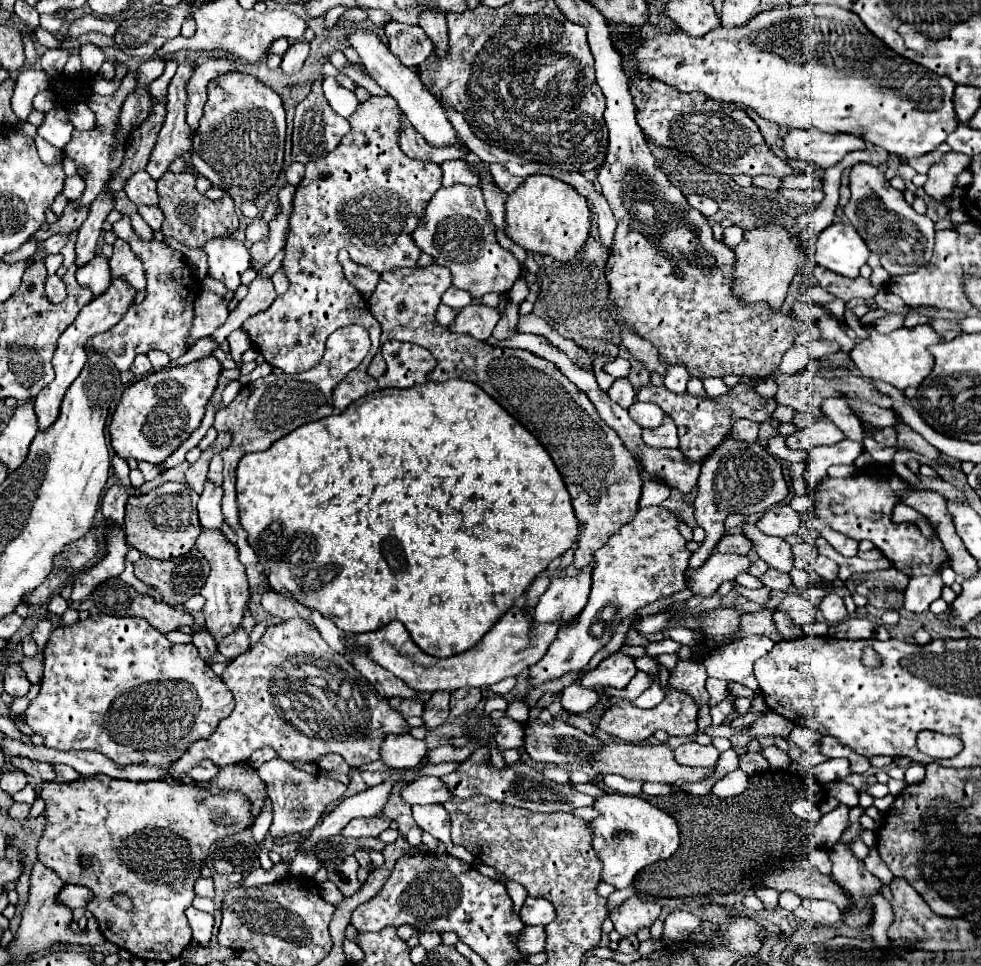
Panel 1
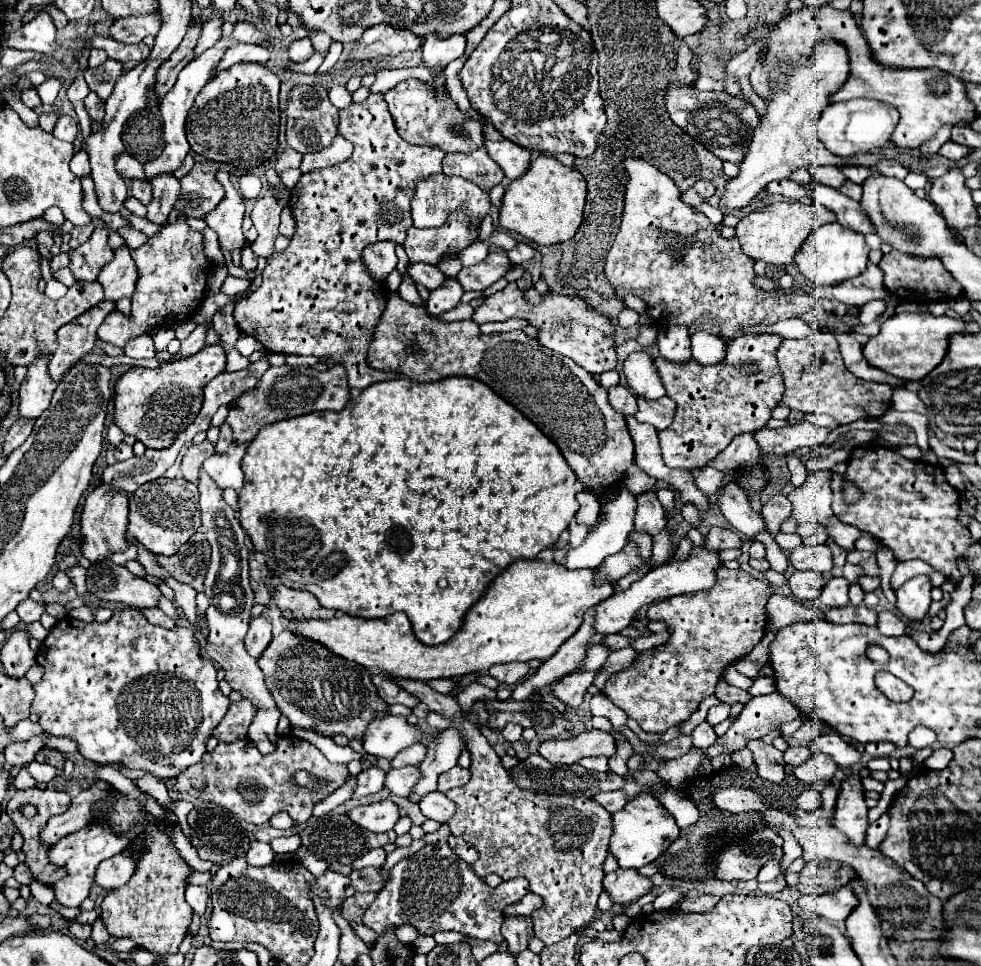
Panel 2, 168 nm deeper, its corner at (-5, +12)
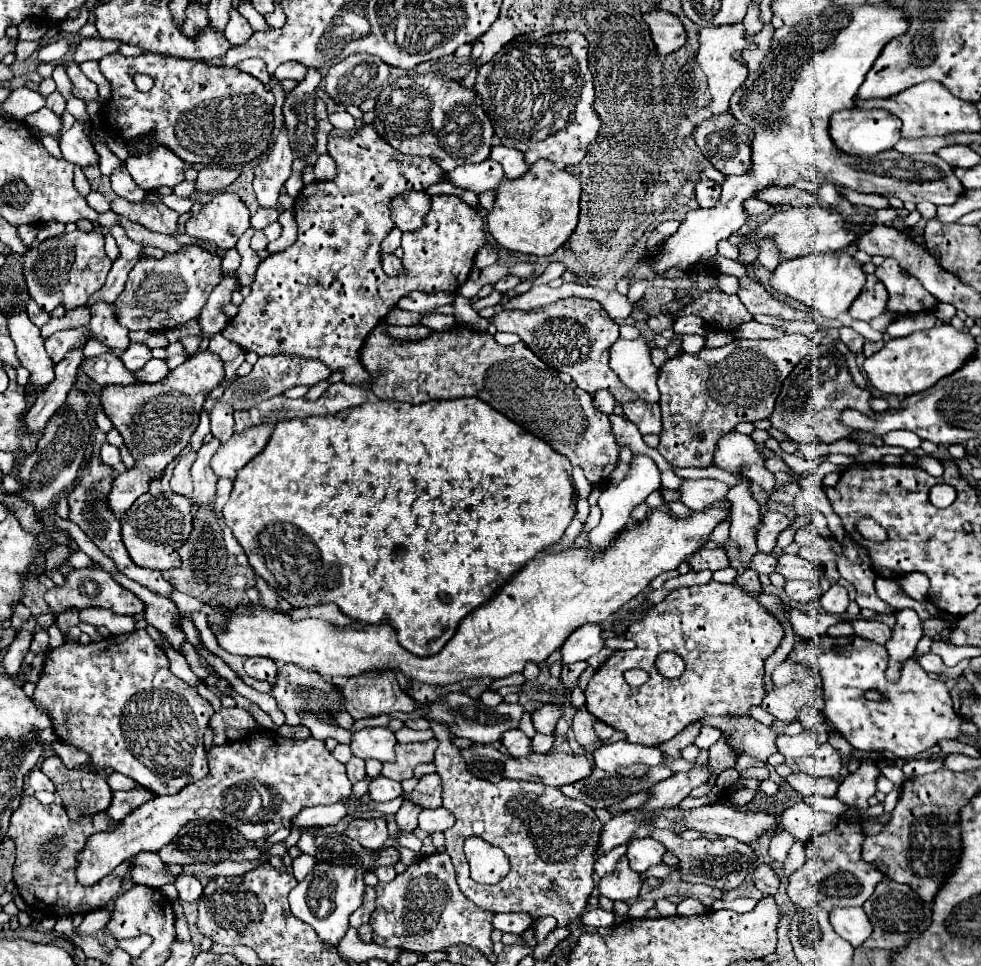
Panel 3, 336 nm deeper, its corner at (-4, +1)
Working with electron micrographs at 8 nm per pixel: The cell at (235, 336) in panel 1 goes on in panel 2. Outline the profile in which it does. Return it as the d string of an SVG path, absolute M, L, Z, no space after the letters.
M238 352L227 353L227 362L225 372L235 372L246 368L250 364L249 359L243 357Z

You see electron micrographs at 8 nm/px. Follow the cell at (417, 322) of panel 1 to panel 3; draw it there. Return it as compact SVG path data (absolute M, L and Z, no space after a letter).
M385 323L377 325L361 353L361 363L371 375L381 369L381 377L375 379L373 387L379 399L425 403L477 395L525 431L547 441L573 465L579 465L591 485L603 487L609 483L621 447L611 435L607 415L595 409L593 397L575 387L569 375L551 371L525 343L503 347L493 335L459 325L421 341L395 341L385 335L385 329Z

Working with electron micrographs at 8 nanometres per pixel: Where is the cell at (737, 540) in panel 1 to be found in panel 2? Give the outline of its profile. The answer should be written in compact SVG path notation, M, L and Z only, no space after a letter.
M712 528L708 532L708 536L706 536L704 546L706 548L712 548L712 550L740 548L742 546L742 540L740 540L740 536L734 530L728 530L728 528Z

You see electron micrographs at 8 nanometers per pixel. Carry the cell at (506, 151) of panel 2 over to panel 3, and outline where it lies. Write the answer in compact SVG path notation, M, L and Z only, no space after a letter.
M505 145L493 147L491 149L491 159L497 161L497 163L501 163L507 179L521 177L521 175L525 175L529 171L529 165L523 161L523 153L517 151L517 149L505 147Z

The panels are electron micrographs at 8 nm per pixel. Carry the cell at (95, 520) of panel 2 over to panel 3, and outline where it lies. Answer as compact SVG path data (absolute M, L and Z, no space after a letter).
M195 353L185 359L177 369L159 383L133 383L133 385L109 385L101 389L101 405L113 427L121 433L125 447L135 459L135 467L121 473L109 495L111 511L123 513L133 505L137 497L149 491L149 485L159 479L165 467L185 449L193 431L199 425L199 413L205 397L223 381L223 361L211 353Z

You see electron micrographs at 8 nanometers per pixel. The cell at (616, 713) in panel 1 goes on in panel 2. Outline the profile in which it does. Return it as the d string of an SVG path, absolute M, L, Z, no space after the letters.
M720 568L720 576L710 590L672 596L668 600L650 604L646 612L648 618L664 620L670 626L670 634L672 634L670 642L664 646L658 646L654 652L640 652L636 656L636 662L628 670L616 672L608 678L602 692L618 708L622 708L628 714L628 718L636 720L644 732L666 732L670 726L690 718L698 710L698 704L714 692L716 680L720 680L724 668L736 662L740 656L748 654L764 636L764 624L766 624L764 606L772 592L774 590L768 584L752 578L748 572Z

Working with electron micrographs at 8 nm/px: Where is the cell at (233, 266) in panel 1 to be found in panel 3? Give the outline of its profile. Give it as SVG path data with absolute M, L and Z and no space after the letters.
M217 193L185 223L185 233L213 241L223 251L231 249L249 229L247 211L247 205L235 193Z

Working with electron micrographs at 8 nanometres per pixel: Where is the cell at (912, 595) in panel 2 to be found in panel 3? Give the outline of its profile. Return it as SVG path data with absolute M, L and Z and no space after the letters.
M903 609L895 617L897 617L897 623L893 627L893 635L885 643L885 649L889 653L885 675L887 675L887 681L891 683L899 681L903 663L913 657L915 645L923 635L921 621L913 609Z

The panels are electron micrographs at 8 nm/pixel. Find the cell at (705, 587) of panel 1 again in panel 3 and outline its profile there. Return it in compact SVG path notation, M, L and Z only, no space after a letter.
M583 625L577 631L573 631L565 643L561 645L561 663L577 663L587 661L591 655L603 649L603 637L601 637L601 625Z

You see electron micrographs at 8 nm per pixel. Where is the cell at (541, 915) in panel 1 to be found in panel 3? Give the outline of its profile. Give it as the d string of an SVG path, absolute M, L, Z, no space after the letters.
M497 913L493 919L493 927L503 933L523 933L527 927L531 927L533 917L527 913Z

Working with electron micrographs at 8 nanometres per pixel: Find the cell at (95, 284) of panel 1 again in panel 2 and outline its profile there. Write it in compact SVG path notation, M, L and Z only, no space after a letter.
M96 228L94 234L86 244L82 244L76 250L70 250L70 270L76 280L96 280L100 274L100 268L108 260L112 260L112 248L108 246L108 230Z

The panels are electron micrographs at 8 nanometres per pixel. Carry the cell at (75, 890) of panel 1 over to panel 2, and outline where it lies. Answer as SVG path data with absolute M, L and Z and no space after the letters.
M126 848L118 856L108 858L96 868L94 884L98 884L104 890L116 890L124 886L132 874L134 874L134 858L130 854L130 848Z

